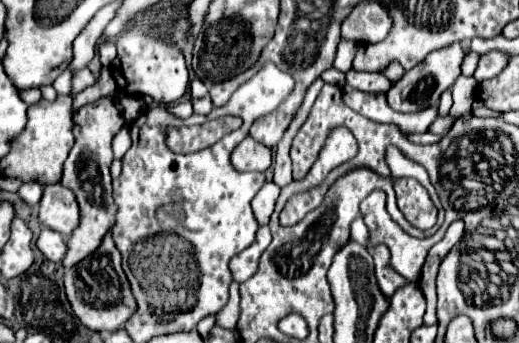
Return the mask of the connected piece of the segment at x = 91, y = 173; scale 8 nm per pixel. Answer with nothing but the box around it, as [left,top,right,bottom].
[61,97,125,269]

